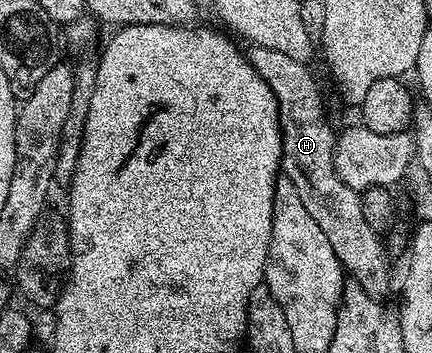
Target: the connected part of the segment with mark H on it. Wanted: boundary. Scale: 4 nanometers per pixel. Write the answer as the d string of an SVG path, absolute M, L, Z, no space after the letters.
M257 46L251 47L248 59L253 68L260 74L260 78L266 80L266 84L272 90L272 94L278 103L278 127L282 134L282 167L281 171L296 186L300 193L308 214L324 230L328 243L332 250L336 250L336 258L342 264L343 269L360 285L369 296L386 298L390 292L390 260L382 249L382 242L378 238L379 233L368 226L364 219L364 208L361 195L352 190L352 186L346 186L340 180L340 174L336 174L334 165L334 142L336 139L335 129L330 129L326 121L326 108L322 105L322 96L318 93L318 84L314 81L312 73L306 69L307 65L296 58L288 58L288 54L280 54L278 50L268 50Z

